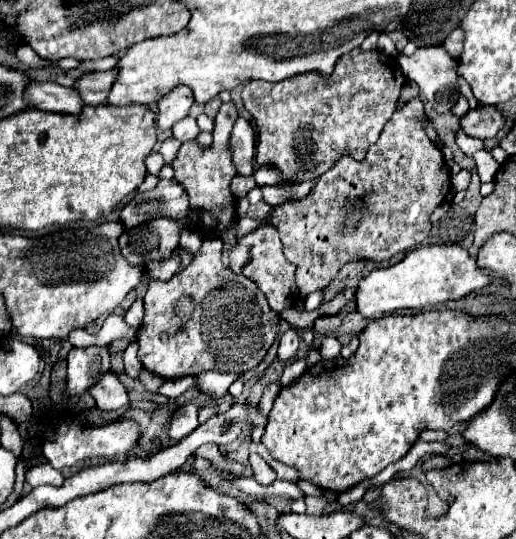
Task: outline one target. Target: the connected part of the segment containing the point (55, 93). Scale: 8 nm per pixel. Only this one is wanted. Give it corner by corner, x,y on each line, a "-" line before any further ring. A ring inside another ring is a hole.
34,82
28,86
26,96
34,108
46,112
50,110
78,116
86,106
76,88
66,88
56,82

